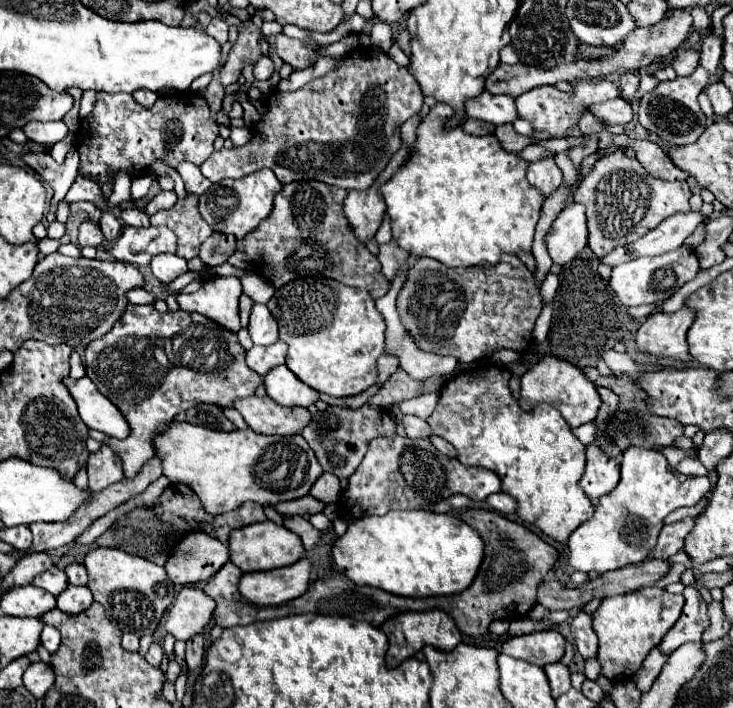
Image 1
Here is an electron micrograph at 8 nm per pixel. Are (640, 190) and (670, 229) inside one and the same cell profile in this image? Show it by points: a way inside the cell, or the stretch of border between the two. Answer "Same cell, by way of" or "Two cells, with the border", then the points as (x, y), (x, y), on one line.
Two cells, with the border (616, 248), (637, 241), (646, 233), (661, 225), (662, 221), (665, 221), (668, 217), (673, 217), (676, 213), (685, 213), (690, 210)

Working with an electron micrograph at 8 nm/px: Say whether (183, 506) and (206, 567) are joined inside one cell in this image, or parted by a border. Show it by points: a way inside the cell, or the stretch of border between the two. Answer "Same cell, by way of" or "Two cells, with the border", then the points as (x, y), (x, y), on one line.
Two cells, with the border (164, 566), (173, 550), (177, 548), (178, 543), (181, 543), (188, 533), (194, 531), (204, 532), (216, 537), (222, 543), (227, 543)

